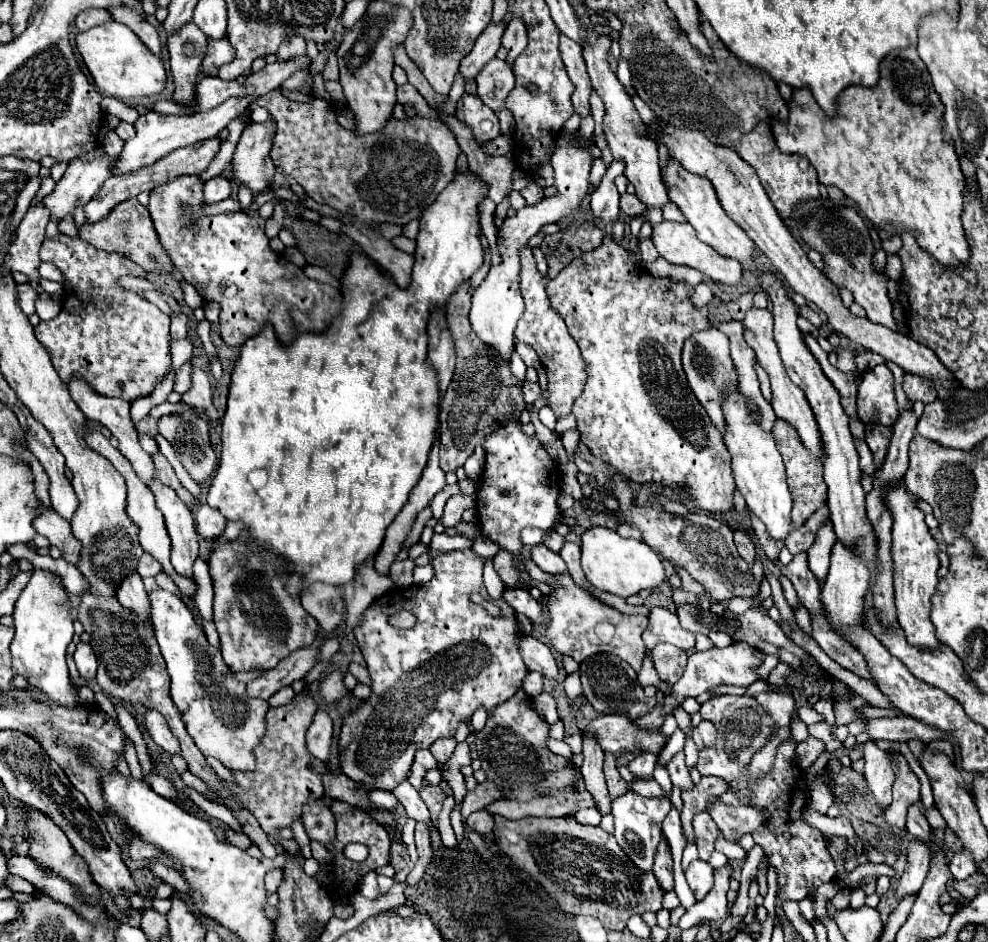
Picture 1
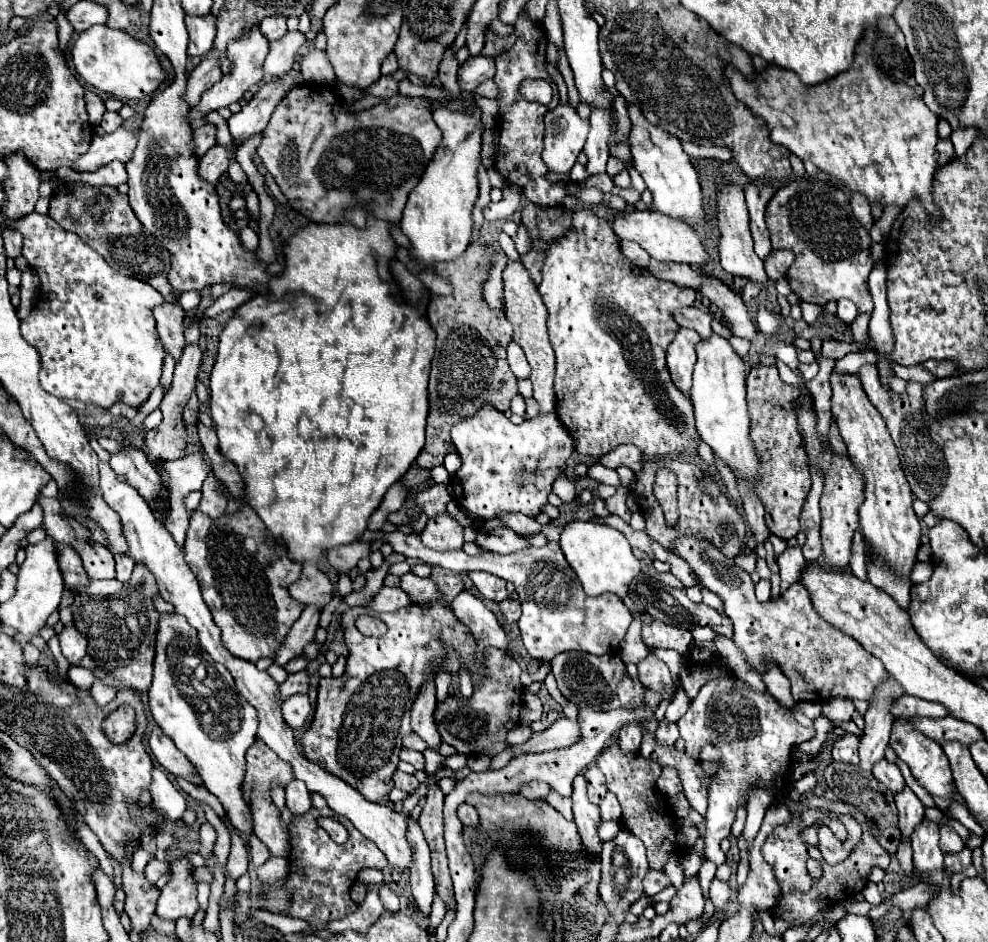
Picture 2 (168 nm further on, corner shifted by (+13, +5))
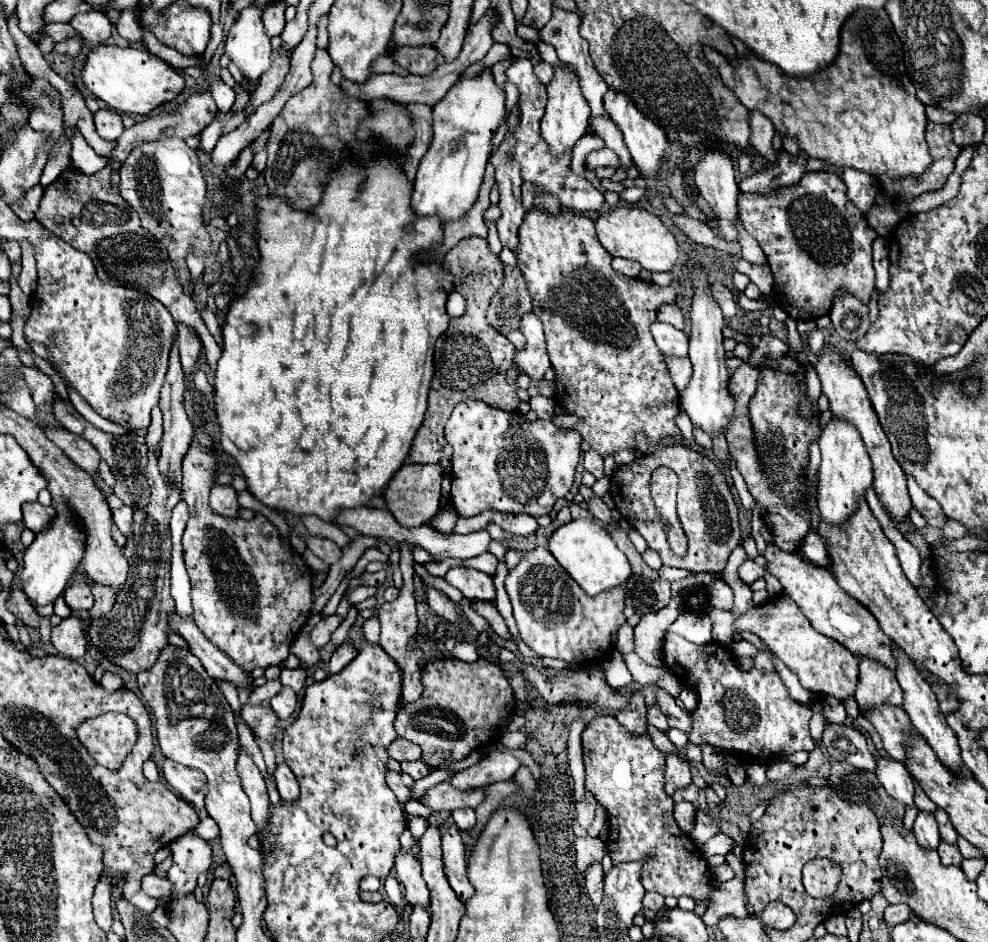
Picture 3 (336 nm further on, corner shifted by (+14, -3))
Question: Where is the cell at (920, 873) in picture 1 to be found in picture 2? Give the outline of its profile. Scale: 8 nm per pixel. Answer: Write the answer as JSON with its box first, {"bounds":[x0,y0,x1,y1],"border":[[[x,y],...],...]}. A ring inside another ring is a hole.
{"bounds":[894,785,924,837],"border":[[[908,785],[902,789],[902,793],[896,793],[894,799],[896,799],[898,813],[900,813],[900,831],[902,831],[902,835],[908,837],[908,835],[912,835],[914,827],[922,821],[924,805]]]}

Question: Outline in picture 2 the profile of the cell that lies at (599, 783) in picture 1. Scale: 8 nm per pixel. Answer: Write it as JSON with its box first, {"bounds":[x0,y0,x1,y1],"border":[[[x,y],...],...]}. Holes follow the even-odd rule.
{"bounds":[572,775,602,857],"border":[[[576,775],[574,779],[572,799],[574,799],[574,823],[578,825],[582,845],[590,855],[598,857],[602,851],[602,841],[598,837],[598,825],[602,819],[598,805],[592,805],[586,797],[586,779],[582,775]]]}

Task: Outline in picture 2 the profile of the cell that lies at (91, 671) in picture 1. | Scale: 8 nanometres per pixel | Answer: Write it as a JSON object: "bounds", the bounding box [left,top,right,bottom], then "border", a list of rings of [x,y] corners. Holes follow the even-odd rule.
{"bounds":[58,623,86,665],"border":[[[74,623],[64,625],[58,639],[60,639],[60,647],[62,647],[62,653],[68,659],[68,663],[72,663],[72,665],[80,663],[82,657],[86,655],[86,637],[82,637],[82,633],[78,633]]]}

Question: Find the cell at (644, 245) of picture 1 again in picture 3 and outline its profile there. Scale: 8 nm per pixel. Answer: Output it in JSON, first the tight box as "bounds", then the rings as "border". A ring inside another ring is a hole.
{"bounds":[613,257,643,277],"border":[[[613,257],[613,269],[615,269],[617,273],[627,275],[627,277],[639,277],[639,273],[641,273],[643,267],[637,265],[637,263],[633,263],[633,261],[629,261],[629,259]]]}

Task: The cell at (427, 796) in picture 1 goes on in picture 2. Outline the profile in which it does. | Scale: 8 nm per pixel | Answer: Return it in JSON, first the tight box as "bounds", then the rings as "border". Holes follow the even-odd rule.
{"bounds":[394,771,420,793],"border":[[[402,771],[394,773],[394,783],[396,783],[398,789],[408,791],[408,793],[414,793],[418,789],[418,785],[420,785],[414,775],[408,775],[408,773],[402,773]]]}

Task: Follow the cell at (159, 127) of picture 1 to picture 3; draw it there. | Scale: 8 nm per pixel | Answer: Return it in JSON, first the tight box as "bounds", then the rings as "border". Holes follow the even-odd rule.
{"bounds":[225,7,271,83],"border":[[[249,7],[241,11],[241,17],[229,29],[225,53],[251,83],[269,69],[271,43],[263,31],[261,13],[257,13],[257,9]]]}

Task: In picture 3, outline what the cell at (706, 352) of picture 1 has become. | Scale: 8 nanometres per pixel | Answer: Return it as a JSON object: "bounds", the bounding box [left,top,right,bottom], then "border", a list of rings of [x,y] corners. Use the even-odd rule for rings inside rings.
{"bounds":[651,323,689,357],"border":[[[655,323],[651,327],[653,339],[657,343],[657,347],[661,349],[661,353],[665,357],[687,357],[687,345],[689,345],[689,337],[675,329],[673,325],[665,325],[665,323]]]}

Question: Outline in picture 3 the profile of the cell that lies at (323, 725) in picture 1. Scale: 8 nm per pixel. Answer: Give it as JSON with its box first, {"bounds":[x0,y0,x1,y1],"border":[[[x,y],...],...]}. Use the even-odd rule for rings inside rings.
{"bounds":[271,687,299,723],"border":[[[283,687],[283,691],[281,691],[277,697],[271,699],[271,705],[273,705],[277,717],[279,717],[281,721],[287,721],[287,723],[289,723],[289,721],[297,715],[299,697],[297,697],[297,693],[293,693],[293,689],[285,689],[285,687]]]}

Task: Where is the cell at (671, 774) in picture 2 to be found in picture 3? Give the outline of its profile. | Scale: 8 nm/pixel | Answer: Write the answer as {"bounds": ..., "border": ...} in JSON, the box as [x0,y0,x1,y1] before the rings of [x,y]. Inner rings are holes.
{"bounds":[665,757,691,795],"border":[[[667,757],[667,771],[665,771],[665,793],[673,795],[677,789],[691,785],[689,781],[689,765],[679,757]]]}

